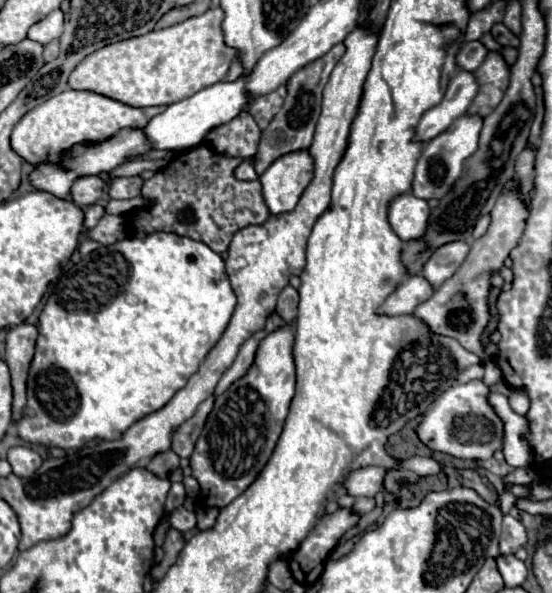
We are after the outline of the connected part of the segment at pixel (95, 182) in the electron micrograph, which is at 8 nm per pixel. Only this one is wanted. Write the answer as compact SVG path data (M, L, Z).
M83 176L81 180L73 182L71 198L77 206L91 206L101 198L105 182L97 176Z

